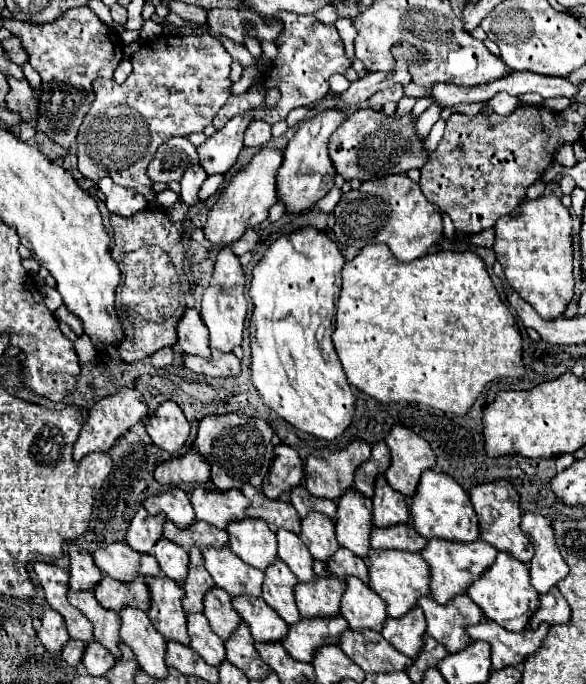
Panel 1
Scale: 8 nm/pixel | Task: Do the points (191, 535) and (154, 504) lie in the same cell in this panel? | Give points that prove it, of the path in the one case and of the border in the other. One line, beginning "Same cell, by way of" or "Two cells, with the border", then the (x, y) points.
Two cells, with the border (167, 519), (172, 520), (174, 524), (177, 524), (179, 527), (182, 528), (186, 528), (186, 526), (193, 524), (195, 520)

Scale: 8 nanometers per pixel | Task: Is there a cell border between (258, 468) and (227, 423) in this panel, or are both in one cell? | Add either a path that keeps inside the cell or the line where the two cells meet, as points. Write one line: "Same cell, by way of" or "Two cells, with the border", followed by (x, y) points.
Same cell, by way of (238, 451)

